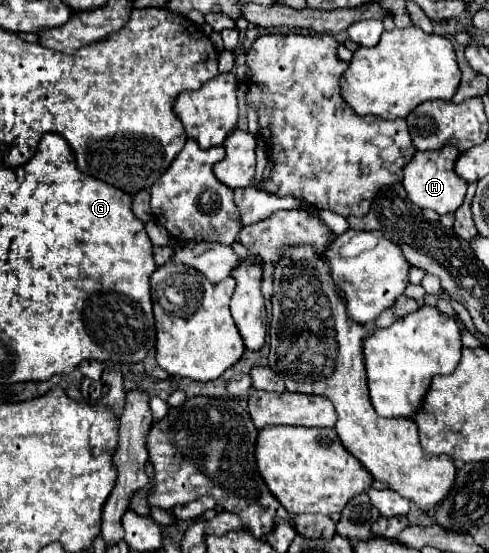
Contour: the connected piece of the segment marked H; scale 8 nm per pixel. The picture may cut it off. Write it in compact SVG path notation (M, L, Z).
M444 146L440 150L428 150L428 152L416 152L414 158L408 162L408 166L404 168L404 188L408 192L408 198L420 206L420 208L430 208L438 214L448 214L448 212L456 212L466 196L466 188L468 182L464 182L464 178L460 178L454 172L454 162L458 158L460 152L456 152L454 146Z

